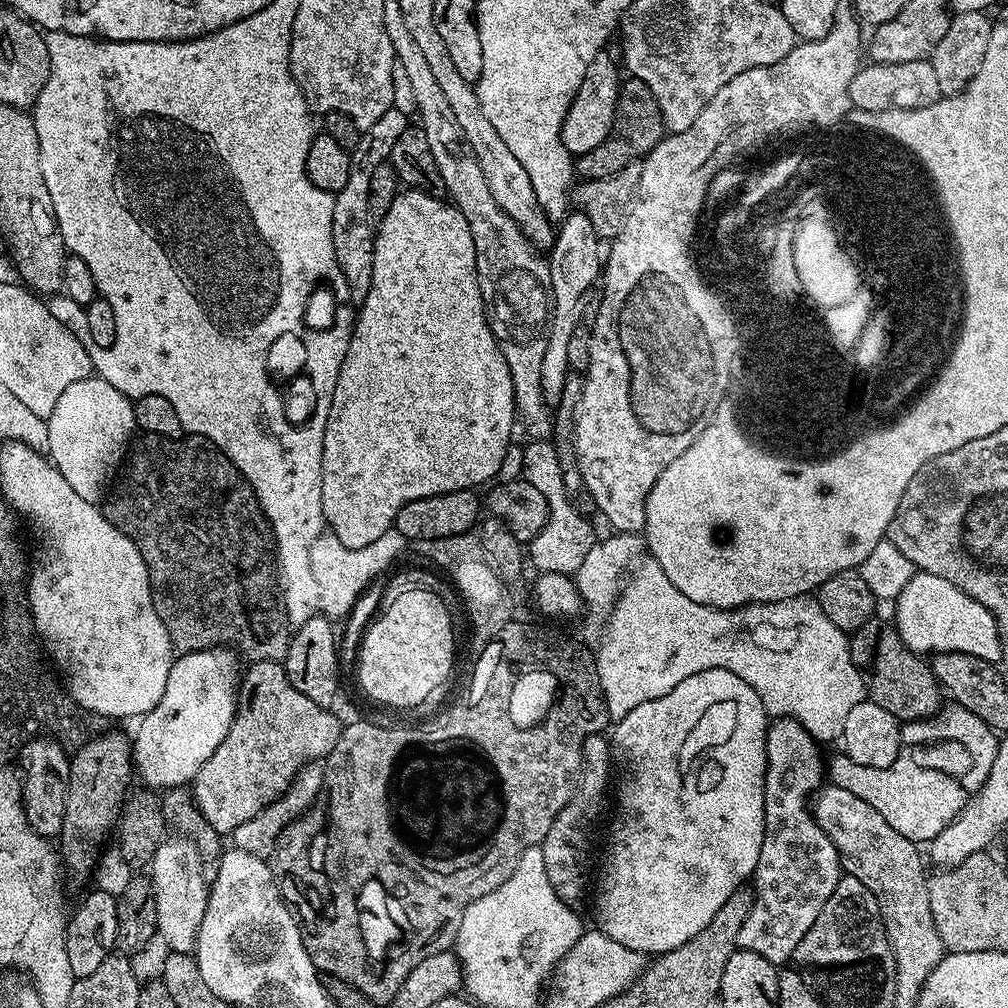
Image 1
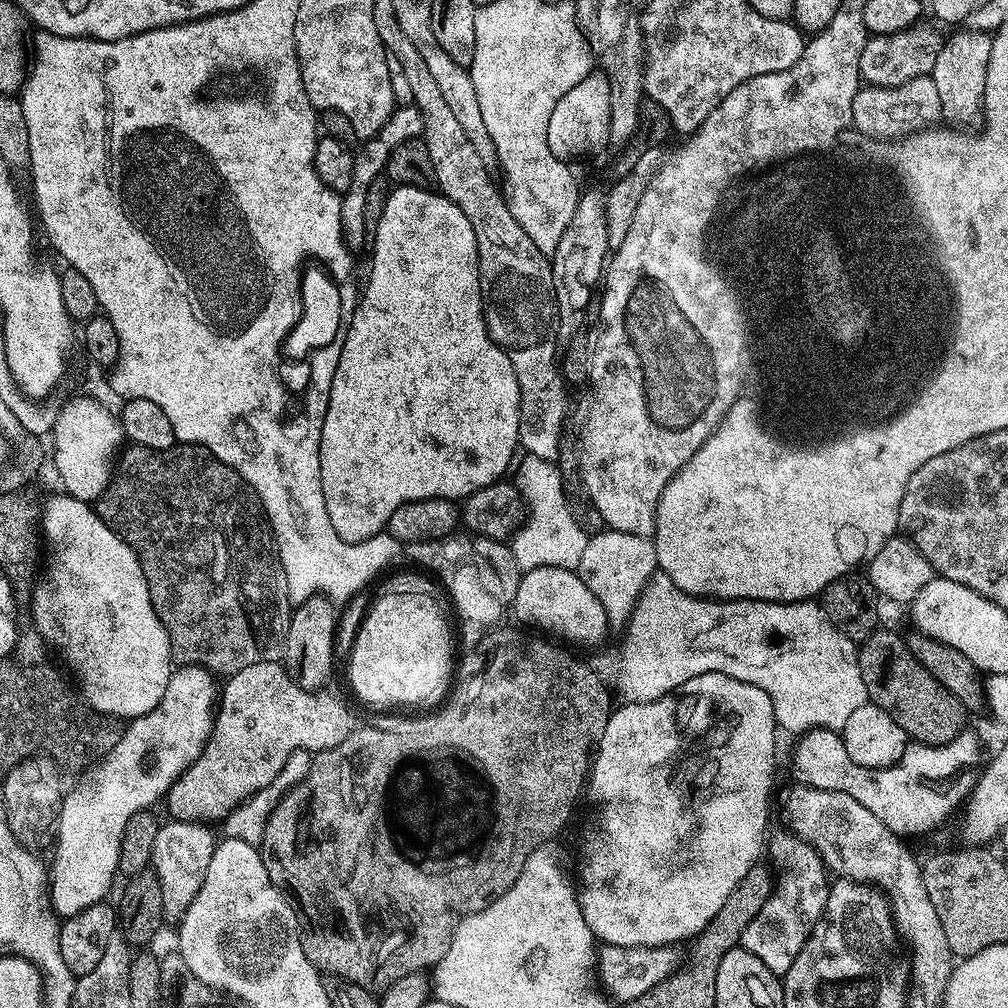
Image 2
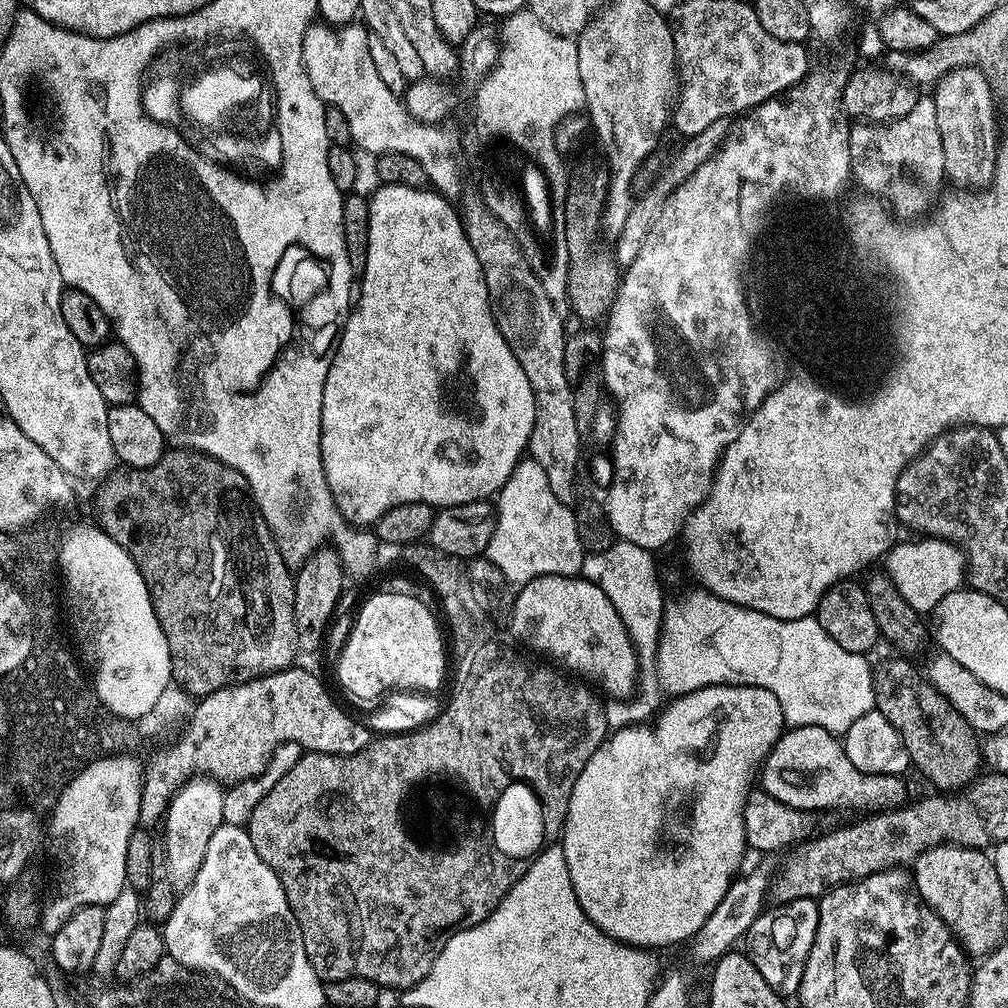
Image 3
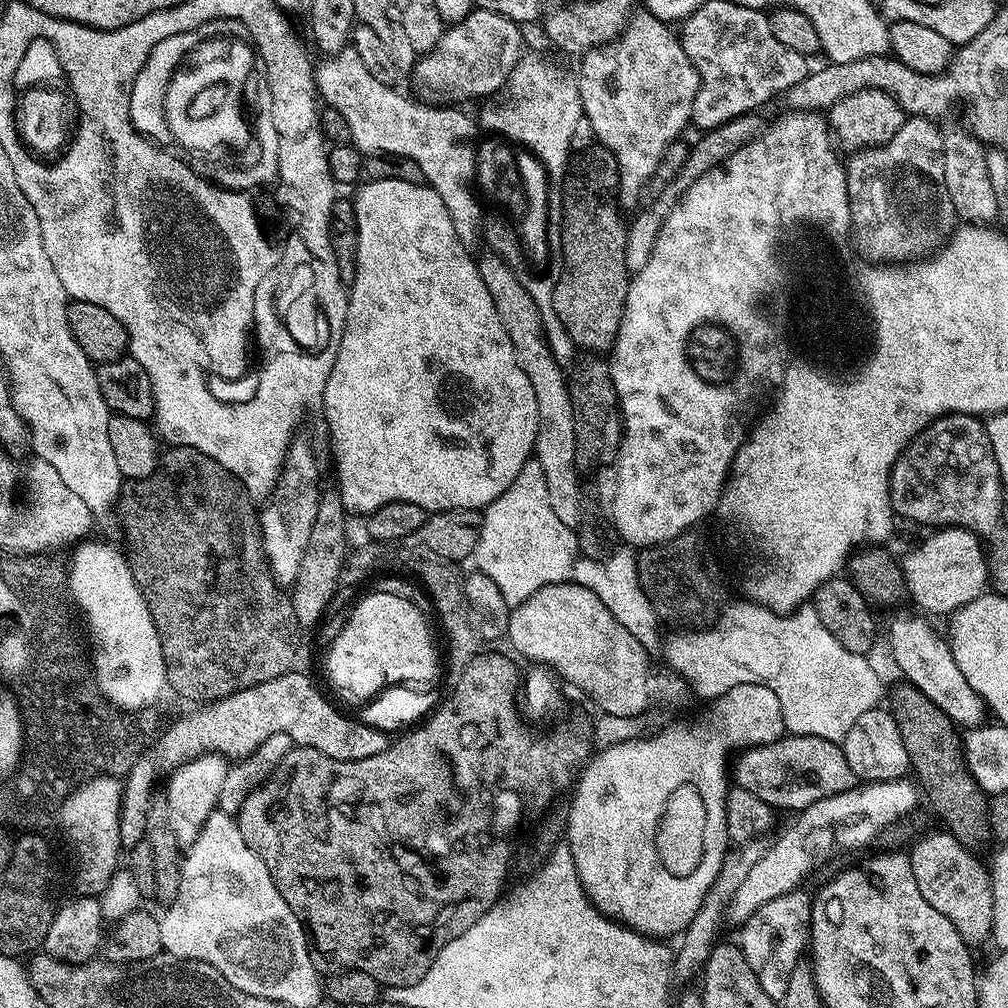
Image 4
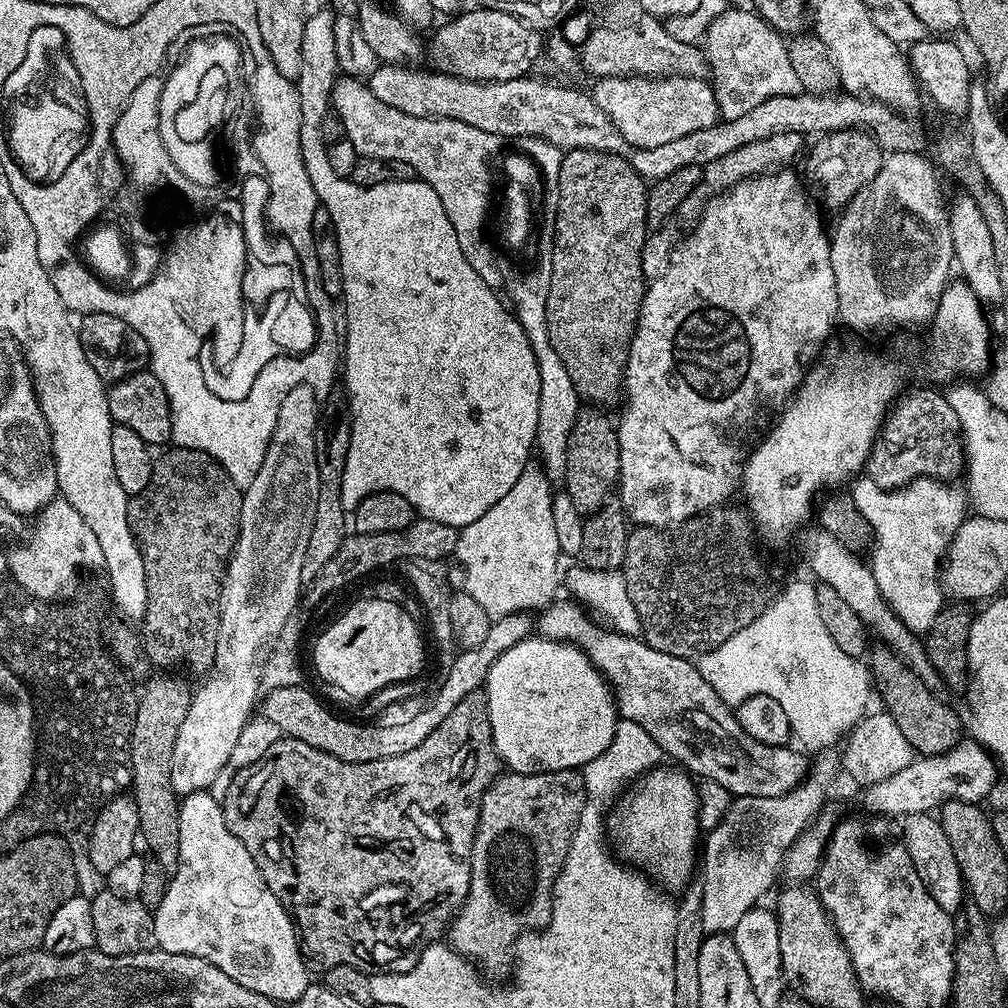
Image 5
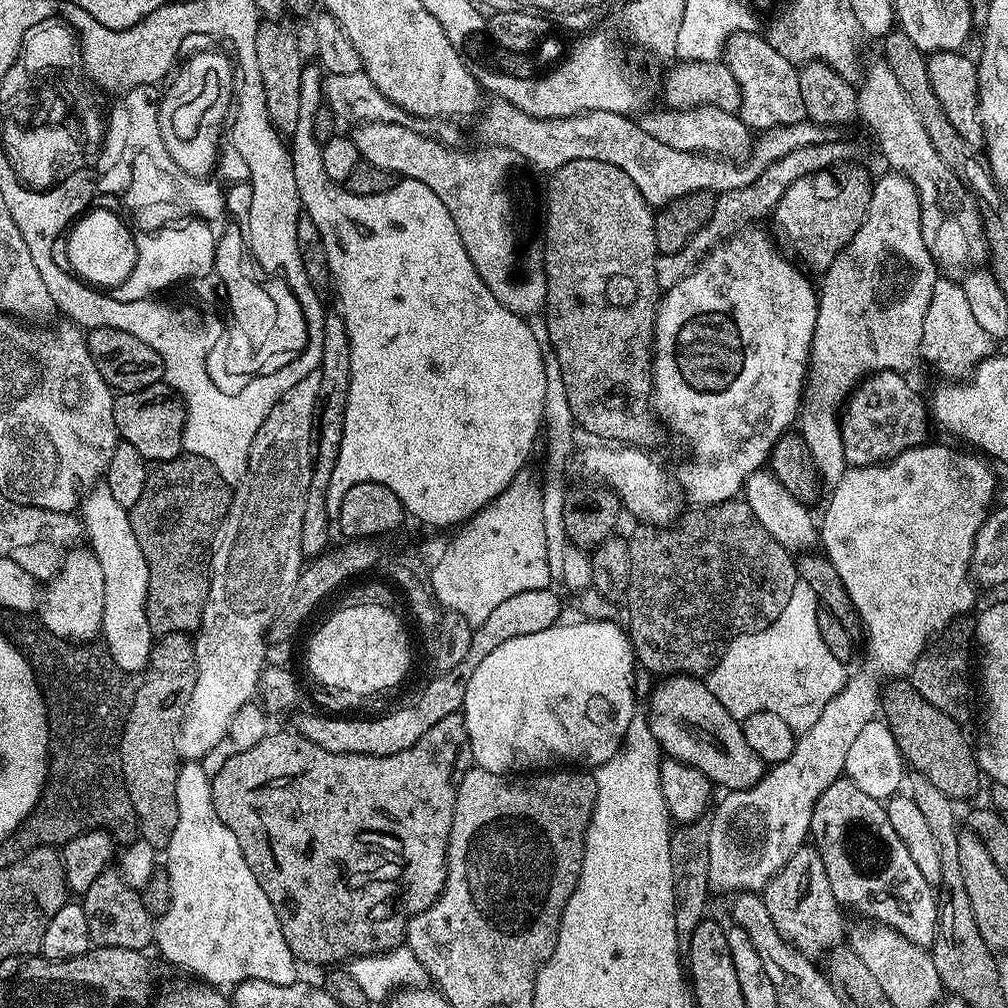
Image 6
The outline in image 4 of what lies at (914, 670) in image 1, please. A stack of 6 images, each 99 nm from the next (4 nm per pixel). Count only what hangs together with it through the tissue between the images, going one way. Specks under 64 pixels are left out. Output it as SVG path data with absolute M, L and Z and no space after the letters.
M900 682L893 690L890 711L896 720L898 734L902 734L902 742L906 745L911 771L914 776L916 772L915 779L922 788L924 783L926 804L928 800L929 806L940 815L944 823L941 825L951 832L955 840L959 840L965 848L979 850L992 836L990 804L985 793L968 773L964 763L962 736L957 725L946 714L942 714L942 710L938 710L930 698L926 698L922 690L907 682Z

